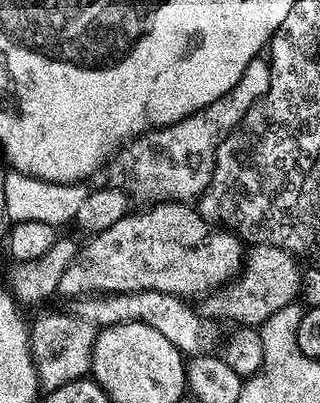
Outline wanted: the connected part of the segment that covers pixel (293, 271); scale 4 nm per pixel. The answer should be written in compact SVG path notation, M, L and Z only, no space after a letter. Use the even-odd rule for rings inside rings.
M254 245L246 252L243 270L233 284L224 291L206 296L200 302L200 312L207 317L238 321L237 325L241 327L259 327L268 317L275 315L275 311L283 311L283 307L294 304L302 296L303 269L298 258L283 247Z

